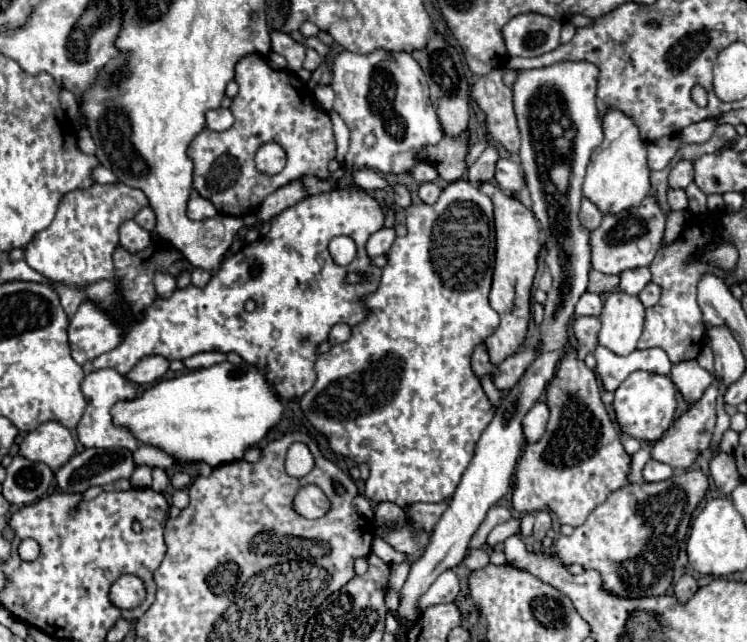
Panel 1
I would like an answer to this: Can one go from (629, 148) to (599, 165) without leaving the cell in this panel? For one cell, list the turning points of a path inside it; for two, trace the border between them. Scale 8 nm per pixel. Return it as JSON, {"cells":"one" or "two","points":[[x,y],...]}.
{"cells":"one","points":[[614,158]]}

